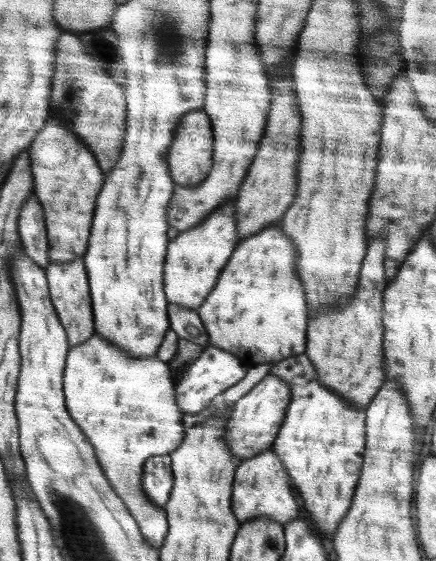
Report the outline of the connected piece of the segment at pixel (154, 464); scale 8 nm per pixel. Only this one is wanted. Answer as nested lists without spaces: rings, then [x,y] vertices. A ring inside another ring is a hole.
[[[170,454],[151,457],[146,461],[143,483],[151,502],[164,509],[174,488],[173,460]]]

